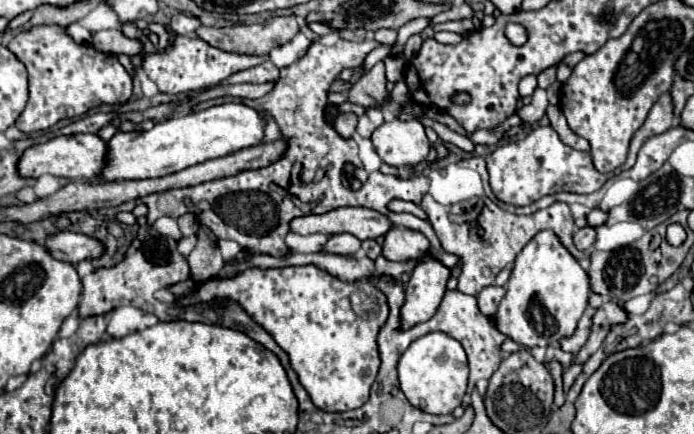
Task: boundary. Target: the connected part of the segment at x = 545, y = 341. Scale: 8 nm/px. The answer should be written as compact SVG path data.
M543 230L517 254L507 282L507 294L495 314L495 324L505 336L525 348L545 348L573 334L587 306L589 294L591 286L587 272L551 230Z

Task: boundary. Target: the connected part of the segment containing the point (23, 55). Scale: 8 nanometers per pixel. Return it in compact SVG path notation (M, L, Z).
M33 26L29 30L15 34L15 38L9 42L7 48L15 54L17 60L25 64L29 74L29 100L25 110L15 122L15 126L25 134L47 130L63 118L83 116L85 112L101 104L125 104L131 98L131 76L117 62L117 58L113 54L95 50L91 44L77 44L63 26Z

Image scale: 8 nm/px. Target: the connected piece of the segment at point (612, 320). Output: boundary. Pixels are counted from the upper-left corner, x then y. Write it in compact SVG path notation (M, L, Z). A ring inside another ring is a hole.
M603 302L603 304L597 308L597 312L593 314L593 324L595 324L595 326L611 328L611 326L615 326L615 324L625 322L625 318L627 318L627 314L625 314L625 310L621 310L619 304L615 304L615 302Z

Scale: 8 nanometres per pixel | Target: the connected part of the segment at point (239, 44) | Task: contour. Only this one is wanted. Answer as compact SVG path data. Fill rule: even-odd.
M271 16L265 22L235 24L235 26L199 26L197 36L211 46L237 52L237 54L269 54L275 46L281 46L299 32L295 16Z

